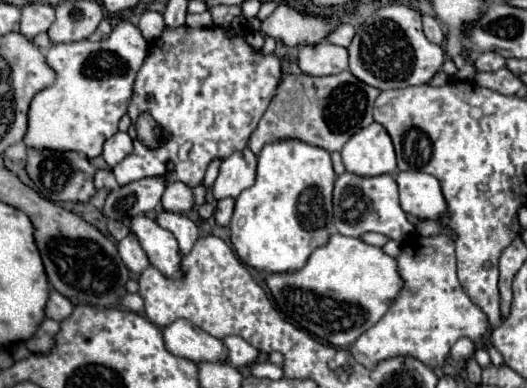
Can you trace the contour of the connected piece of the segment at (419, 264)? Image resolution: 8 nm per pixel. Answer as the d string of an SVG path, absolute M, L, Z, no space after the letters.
M414 232L402 242L402 252L396 262L404 286L388 312L350 346L350 354L358 364L374 370L382 360L412 356L430 368L442 368L456 340L470 338L476 342L484 338L490 324L486 314L464 294L458 282L454 240L450 236L420 236Z

